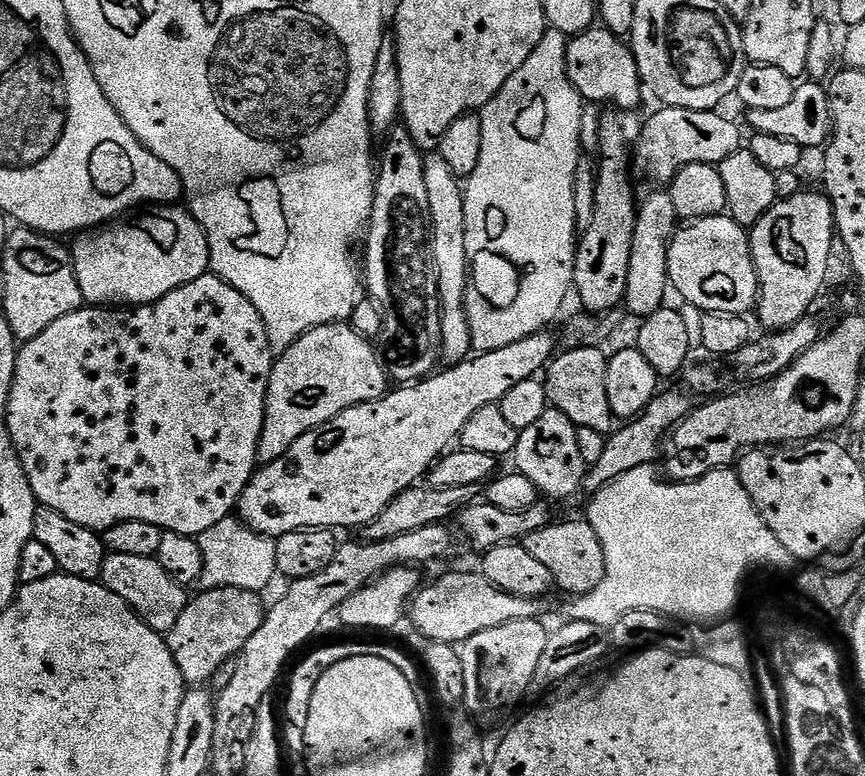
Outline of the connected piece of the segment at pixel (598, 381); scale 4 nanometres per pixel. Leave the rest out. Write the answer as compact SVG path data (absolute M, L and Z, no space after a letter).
M569 348L561 351L549 363L542 380L545 390L548 391L549 405L566 414L566 418L570 418L570 422L577 428L611 433L614 417L610 410L610 398L606 398L607 369L608 357L600 348Z

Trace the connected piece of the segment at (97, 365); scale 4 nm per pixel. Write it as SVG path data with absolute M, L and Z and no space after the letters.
M209 274L202 278L194 278L194 282L186 282L186 286L182 286L178 290L166 294L163 298L155 300L152 304L128 307L85 306L77 312L66 314L66 318L58 318L58 322L46 326L46 330L42 330L42 334L38 334L38 338L25 340L19 345L16 354L14 382L8 395L8 429L10 430L10 438L14 442L16 453L22 462L22 466L26 470L26 478L30 482L30 490L36 495L37 505L49 508L58 514L62 514L66 518L70 518L70 522L78 522L78 526L86 526L93 530L103 530L114 526L118 522L137 520L138 522L150 522L164 532L177 532L178 534L186 534L187 536L199 538L203 532L210 530L210 526L218 526L218 522L229 519L229 517L237 511L242 490L248 485L252 473L255 472L258 467L256 451L258 450L260 435L262 434L266 394L268 393L268 383L270 382L273 363L274 353L270 346L270 338L266 334L266 326L262 322L258 310L254 310L252 303L238 290L234 290L234 286L230 286L222 277L215 274Z

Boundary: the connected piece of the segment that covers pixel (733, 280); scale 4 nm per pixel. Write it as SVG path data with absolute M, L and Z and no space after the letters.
M727 214L702 218L677 227L668 251L668 283L701 313L725 312L739 316L757 307L760 283L752 261L749 233Z

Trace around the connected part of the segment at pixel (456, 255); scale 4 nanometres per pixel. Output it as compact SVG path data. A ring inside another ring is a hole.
M439 154L424 157L426 195L430 205L432 223L432 253L440 299L440 355L449 365L469 359L473 351L470 322L466 314L466 290L468 289L468 255L466 254L466 206L461 177L455 176L446 166L446 158Z

